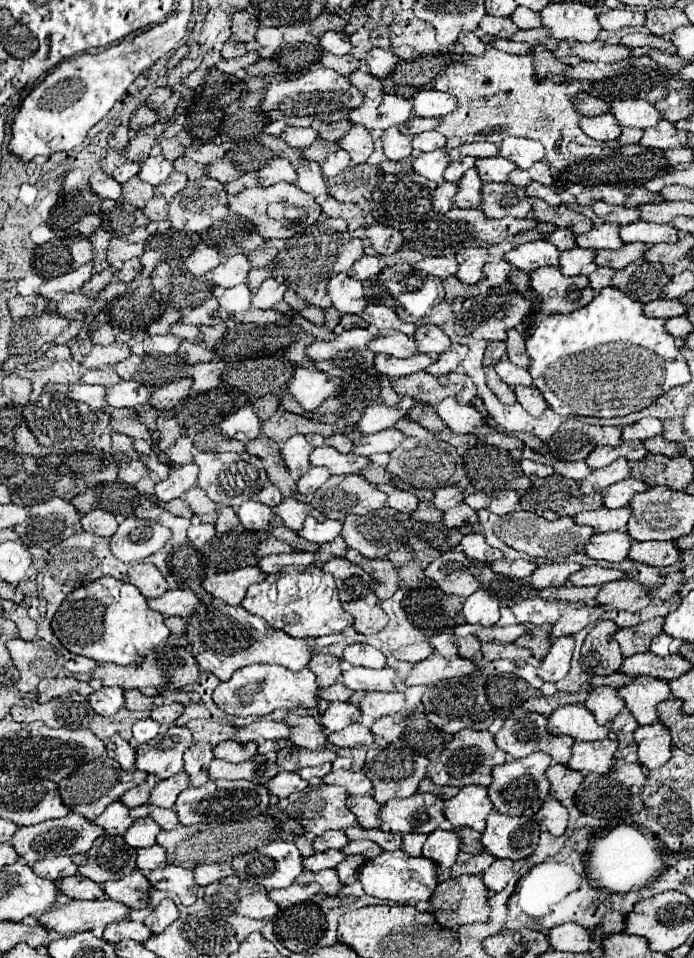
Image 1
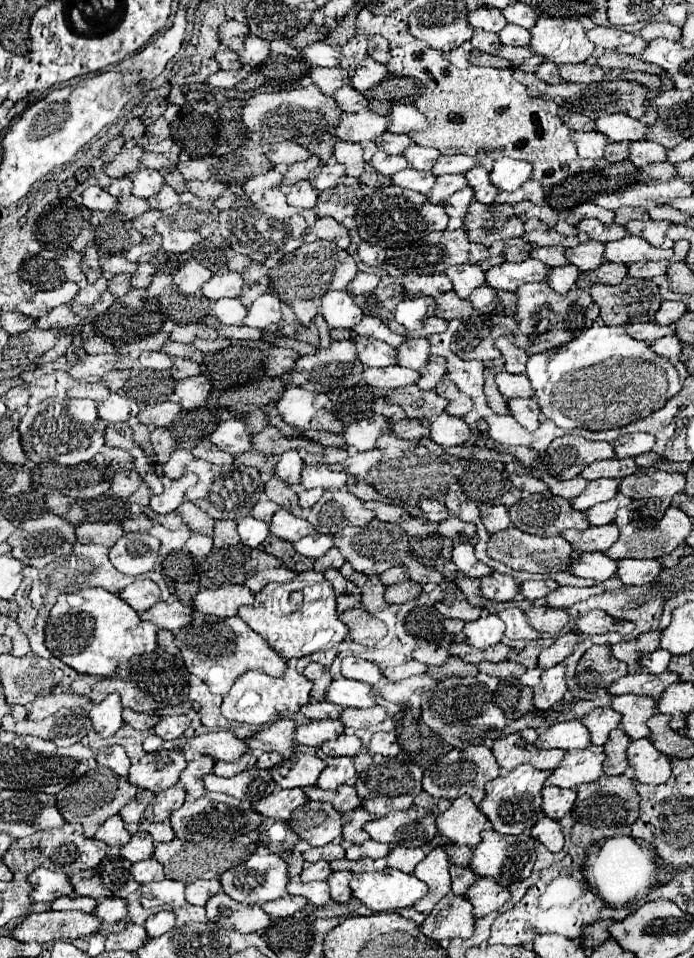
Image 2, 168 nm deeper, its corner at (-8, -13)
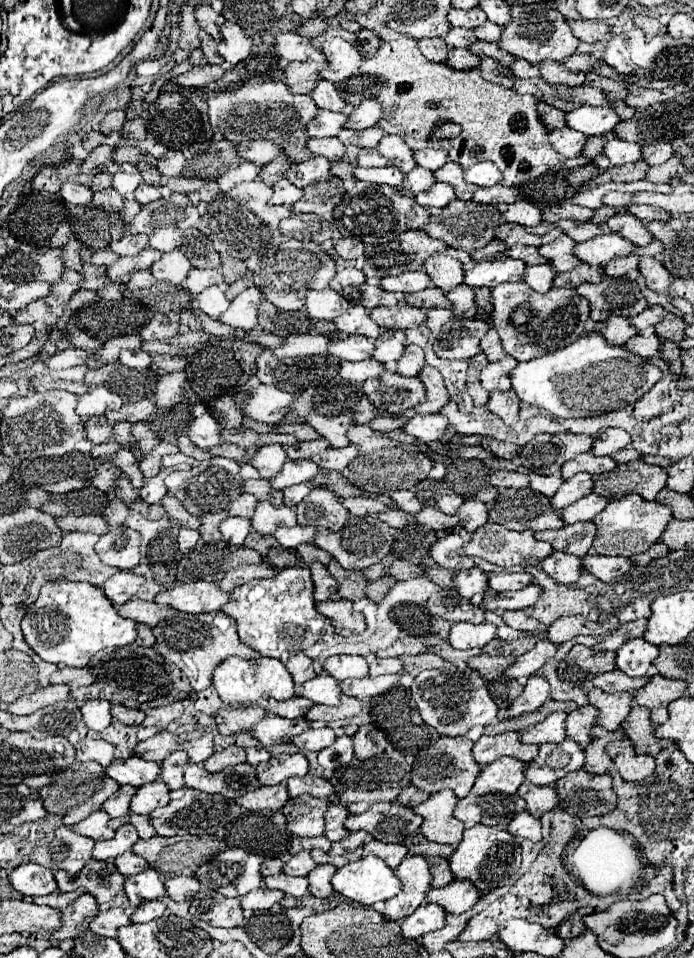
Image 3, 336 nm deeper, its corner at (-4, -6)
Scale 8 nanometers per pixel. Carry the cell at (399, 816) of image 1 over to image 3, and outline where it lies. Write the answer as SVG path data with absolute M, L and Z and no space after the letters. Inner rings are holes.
M377 802L377 804L371 804L369 810L363 812L363 814L351 814L351 818L345 820L345 828L347 830L369 832L373 838L377 838L381 842L403 842L405 836L409 836L409 834L419 830L421 822L423 822L421 816L417 816L407 806L401 806L397 802Z

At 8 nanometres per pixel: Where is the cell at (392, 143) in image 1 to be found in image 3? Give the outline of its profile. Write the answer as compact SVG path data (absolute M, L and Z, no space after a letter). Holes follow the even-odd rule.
M361 148L357 154L359 166L387 166L387 160L375 148Z

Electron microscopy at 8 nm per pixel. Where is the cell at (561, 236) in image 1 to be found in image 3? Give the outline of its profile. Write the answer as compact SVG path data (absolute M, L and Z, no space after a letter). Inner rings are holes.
M513 246L507 250L507 256L509 258L519 258L523 260L527 266L533 266L533 264L543 264L543 256L539 256L537 248L535 246Z

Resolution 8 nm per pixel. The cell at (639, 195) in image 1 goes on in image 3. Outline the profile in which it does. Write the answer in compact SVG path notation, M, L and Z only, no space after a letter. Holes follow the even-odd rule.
M601 206L601 208L597 208L597 210L593 212L593 216L591 216L589 222L593 222L593 224L603 224L603 222L607 222L613 214L615 214L615 210L613 210L611 206Z

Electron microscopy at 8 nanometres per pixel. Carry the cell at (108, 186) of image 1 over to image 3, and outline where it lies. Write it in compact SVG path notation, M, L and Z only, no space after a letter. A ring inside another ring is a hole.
M63 182L59 194L69 204L89 204L93 198L93 192L87 186L75 182Z

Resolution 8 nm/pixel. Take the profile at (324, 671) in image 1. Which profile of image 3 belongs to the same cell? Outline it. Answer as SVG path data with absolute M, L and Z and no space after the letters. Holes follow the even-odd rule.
M303 652L293 654L293 656L287 660L285 666L287 666L287 670L289 670L289 674L291 674L291 678L293 678L293 682L295 682L297 686L303 684L305 680L315 678L313 662L311 662L311 658L307 658Z

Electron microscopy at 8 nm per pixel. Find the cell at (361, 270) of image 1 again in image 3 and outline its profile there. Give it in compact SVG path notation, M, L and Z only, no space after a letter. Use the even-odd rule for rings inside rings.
M353 266L349 268L343 268L343 270L337 270L335 278L331 280L331 288L333 290L339 290L339 288L345 288L345 286L357 286L357 284L363 284L365 282L365 274Z

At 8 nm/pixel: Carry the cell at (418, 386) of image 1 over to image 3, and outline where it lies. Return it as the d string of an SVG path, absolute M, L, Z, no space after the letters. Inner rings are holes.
M383 370L383 376L365 380L363 392L377 410L391 414L405 414L425 398L419 378L405 378L393 370Z

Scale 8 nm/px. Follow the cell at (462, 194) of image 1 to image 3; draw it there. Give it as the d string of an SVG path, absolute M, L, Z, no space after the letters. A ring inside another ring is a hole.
M437 182L433 184L429 190L425 192L419 192L415 196L415 200L421 204L421 206L429 206L429 208L445 208L451 200L455 198L455 192L449 184L443 184L443 182Z

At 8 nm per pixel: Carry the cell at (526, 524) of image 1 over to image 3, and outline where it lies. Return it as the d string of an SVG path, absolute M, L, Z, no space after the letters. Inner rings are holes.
M487 522L483 528L479 528L471 540L459 550L461 556L479 556L491 564L503 566L503 568L511 568L511 566L539 566L543 562L543 558L547 558L551 554L551 544L547 542L537 542L531 534L531 530L525 532L513 532L507 530L495 522Z

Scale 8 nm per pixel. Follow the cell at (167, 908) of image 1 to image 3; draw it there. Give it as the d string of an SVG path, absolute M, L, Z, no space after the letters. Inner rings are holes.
M151 900L151 902L145 902L145 904L141 904L135 912L133 912L133 916L131 916L131 920L133 922L151 922L151 920L155 920L155 918L159 918L161 914L163 914L163 910L165 910L165 904L161 902L161 900Z

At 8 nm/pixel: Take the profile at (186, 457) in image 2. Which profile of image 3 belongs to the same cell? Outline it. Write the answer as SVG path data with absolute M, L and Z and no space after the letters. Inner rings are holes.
M167 442L157 444L157 446L155 446L149 454L145 454L145 456L141 458L141 462L139 462L139 468L141 468L143 476L145 476L145 478L151 478L151 476L159 474L159 470L161 470L161 458L163 458L165 454L177 454L177 452L179 452L179 448L173 446L173 444L167 444Z

